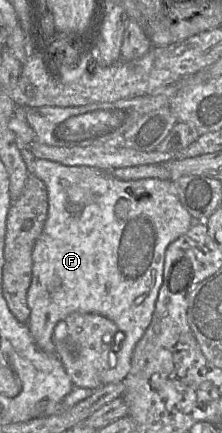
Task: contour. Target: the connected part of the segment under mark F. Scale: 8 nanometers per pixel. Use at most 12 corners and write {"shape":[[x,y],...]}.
{"shape":[[35,158],[48,216],[27,325],[72,313],[122,332],[120,382],[166,249],[192,225],[171,180]]}

